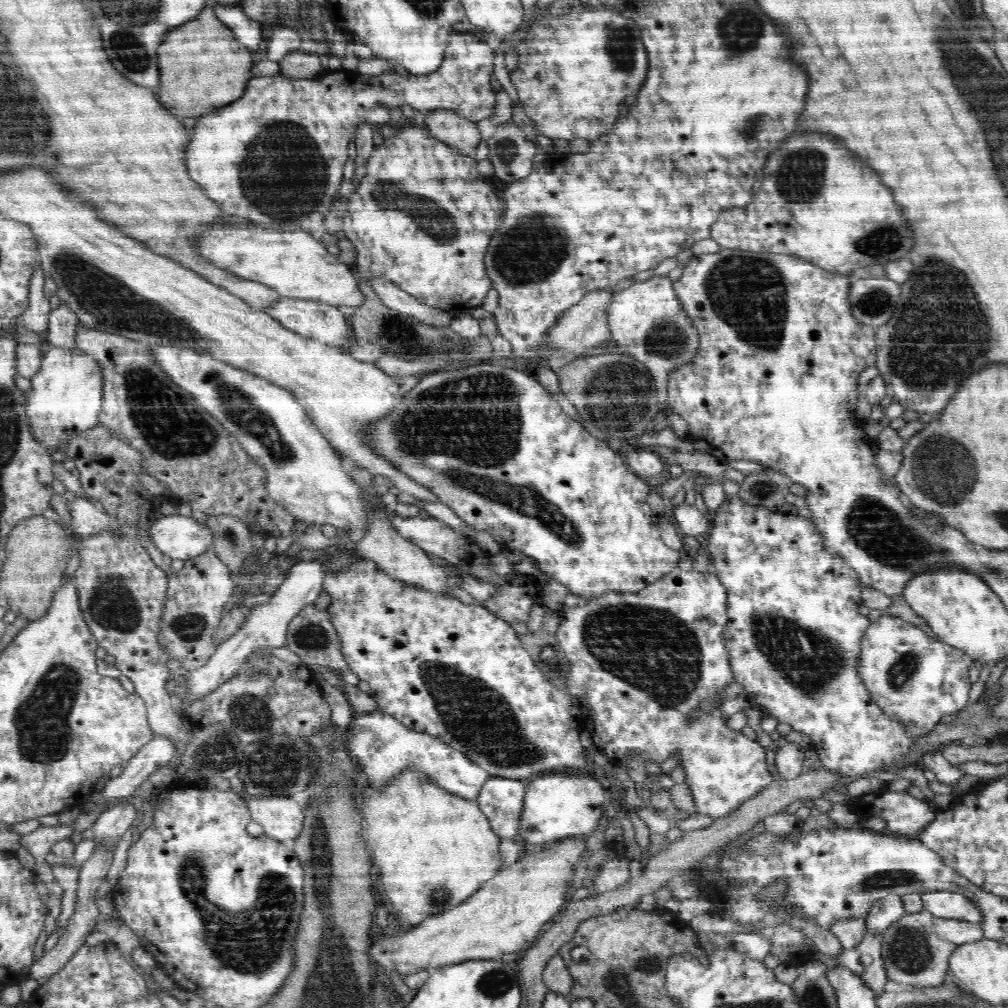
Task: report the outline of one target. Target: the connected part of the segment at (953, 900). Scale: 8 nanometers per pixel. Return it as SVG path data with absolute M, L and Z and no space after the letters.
M934 890L921 896L923 910L936 918L958 919L981 924L983 916L979 908L966 896L947 890Z

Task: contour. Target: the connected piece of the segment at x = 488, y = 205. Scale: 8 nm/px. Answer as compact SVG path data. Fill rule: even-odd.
M406 125L399 135L387 138L381 145L375 146L372 156L366 162L365 178L359 183L357 192L351 194L347 204L347 210L343 214L342 235L346 236L356 248L356 260L352 268L357 278L373 279L380 277L388 279L400 287L400 290L421 299L424 304L432 308L445 310L453 315L468 312L470 308L482 305L482 300L488 290L492 288L492 281L488 278L484 259L488 250L492 235L498 230L502 212L500 211L500 200L494 194L493 180L483 176L478 171L478 161L468 156L457 153L455 148L447 145L437 138L424 134L420 128L414 125Z

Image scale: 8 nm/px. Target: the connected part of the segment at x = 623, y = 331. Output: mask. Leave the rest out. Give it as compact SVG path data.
M653 275L613 295L607 308L610 336L636 360L650 368L656 380L656 394L667 416L672 410L667 402L668 375L679 366L688 364L699 350L699 334L677 299L672 280L666 276Z

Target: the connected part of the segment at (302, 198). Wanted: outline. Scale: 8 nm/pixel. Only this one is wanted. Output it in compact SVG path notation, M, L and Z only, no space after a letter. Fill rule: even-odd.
M454 31L442 65L428 75L400 76L394 71L379 76L362 76L338 66L340 70L332 74L329 71L321 80L292 79L281 75L252 78L242 98L196 122L194 136L184 152L188 174L204 188L208 198L222 206L226 214L247 218L266 229L302 229L318 234L341 189L344 163L349 158L348 146L352 134L356 135L356 128L365 121L376 126L384 124L388 122L387 110L403 106L420 112L453 111L474 123L490 118L497 99L497 92L490 85L495 56L494 47L486 41Z

